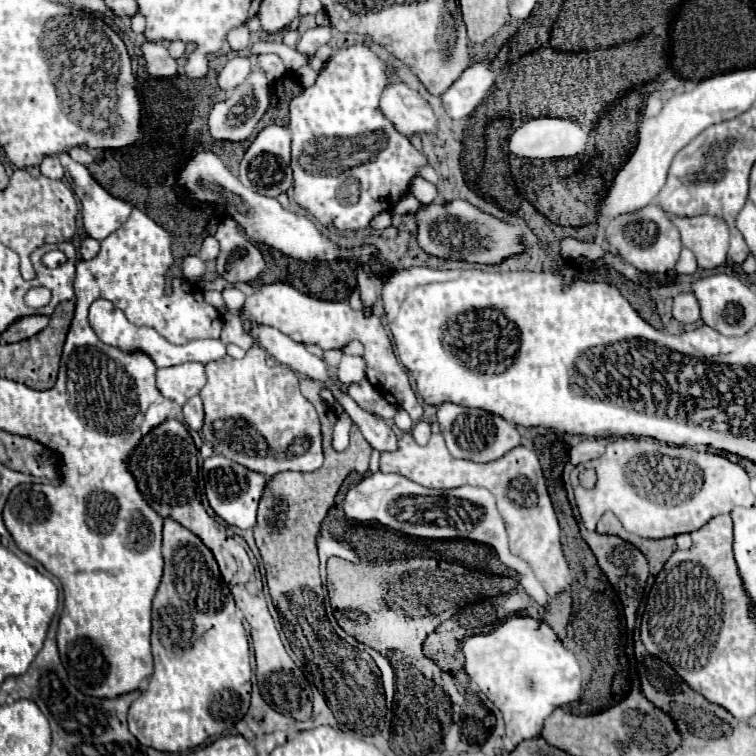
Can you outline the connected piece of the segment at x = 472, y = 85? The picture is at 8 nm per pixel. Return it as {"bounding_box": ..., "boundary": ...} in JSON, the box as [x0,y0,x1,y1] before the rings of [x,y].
{"bounding_box":[442,62,496,120],"boundary":[[[478,62],[468,66],[464,74],[450,86],[448,92],[442,94],[442,104],[446,114],[452,120],[466,118],[474,112],[474,108],[484,100],[490,86],[496,82],[496,72],[486,62]]]}

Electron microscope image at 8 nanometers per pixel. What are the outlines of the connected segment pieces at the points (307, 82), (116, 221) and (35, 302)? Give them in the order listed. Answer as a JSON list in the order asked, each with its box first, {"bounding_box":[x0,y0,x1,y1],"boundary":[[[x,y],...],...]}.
[{"bounding_box":[296,66,318,86],"boundary":[[[302,66],[296,74],[298,74],[298,80],[302,86],[312,86],[316,82],[316,76],[318,76],[310,66]]]},{"bounding_box":[60,152,132,242],"boundary":[[[66,152],[60,154],[60,162],[62,162],[66,174],[70,174],[70,178],[74,180],[72,188],[74,188],[74,194],[76,194],[76,196],[80,198],[80,202],[82,202],[82,218],[84,218],[84,228],[86,228],[88,236],[92,236],[92,238],[98,240],[98,242],[104,240],[106,236],[112,234],[112,230],[118,230],[118,228],[128,220],[128,214],[130,214],[130,210],[132,210],[132,204],[128,204],[128,202],[112,196],[110,192],[106,192],[106,190],[92,178],[92,174],[88,172],[88,168],[86,168],[84,164],[74,162]]]},{"bounding_box":[24,290,50,308],"boundary":[[[28,290],[26,296],[24,296],[24,302],[26,302],[30,308],[46,306],[46,304],[50,302],[50,292],[48,292],[48,290]]]}]

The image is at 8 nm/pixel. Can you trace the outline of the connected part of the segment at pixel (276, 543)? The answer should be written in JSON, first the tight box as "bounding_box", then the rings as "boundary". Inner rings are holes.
{"bounding_box":[254,378,372,628],"boundary":[[[304,378],[300,382],[302,394],[314,404],[320,424],[322,424],[322,436],[324,436],[324,466],[314,472],[278,472],[272,478],[268,478],[260,506],[258,506],[258,522],[254,526],[254,538],[256,546],[260,550],[264,568],[266,568],[266,584],[270,588],[274,606],[280,614],[280,622],[288,622],[288,626],[300,626],[302,628],[302,616],[290,608],[288,594],[296,592],[320,592],[320,574],[318,574],[318,550],[316,550],[316,536],[320,534],[320,524],[326,518],[334,496],[338,488],[342,486],[344,478],[352,472],[366,472],[368,462],[372,456],[372,446],[364,440],[360,428],[354,424],[354,430],[350,432],[350,446],[344,452],[336,452],[332,448],[332,430],[336,424],[336,414],[330,412],[330,408],[320,398],[320,384]]]}

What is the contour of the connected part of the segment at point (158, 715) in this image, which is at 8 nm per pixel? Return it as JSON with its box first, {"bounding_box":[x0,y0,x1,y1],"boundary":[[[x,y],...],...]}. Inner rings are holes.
{"bounding_box":[128,610,250,752],"boundary":[[[238,610],[224,614],[212,630],[200,628],[196,642],[180,642],[180,630],[162,630],[152,634],[160,638],[164,658],[154,658],[154,672],[148,690],[142,692],[128,710],[128,728],[140,744],[164,750],[184,752],[200,746],[206,738],[230,730],[250,706],[250,648]]]}

